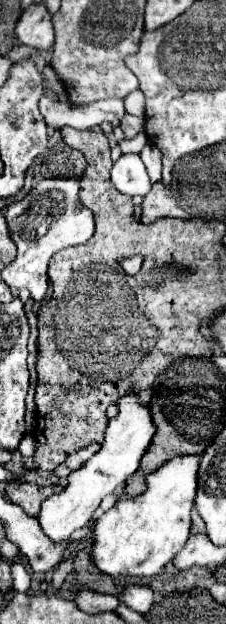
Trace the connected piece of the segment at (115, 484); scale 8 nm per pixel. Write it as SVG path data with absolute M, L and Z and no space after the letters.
M130 392L122 396L118 400L118 416L114 416L106 426L102 448L82 468L74 470L68 476L68 484L60 494L54 494L42 502L40 514L36 516L42 532L48 538L52 538L54 544L70 542L72 532L76 532L90 520L92 512L98 508L102 498L108 496L110 492L120 490L126 478L138 470L140 460L154 438L154 432L156 432L156 426L154 426L150 408L138 400L138 394Z

